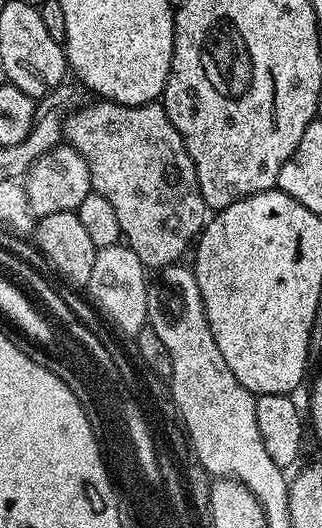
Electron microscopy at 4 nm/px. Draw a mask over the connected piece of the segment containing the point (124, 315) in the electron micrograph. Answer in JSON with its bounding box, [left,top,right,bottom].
[88,242,148,338]

